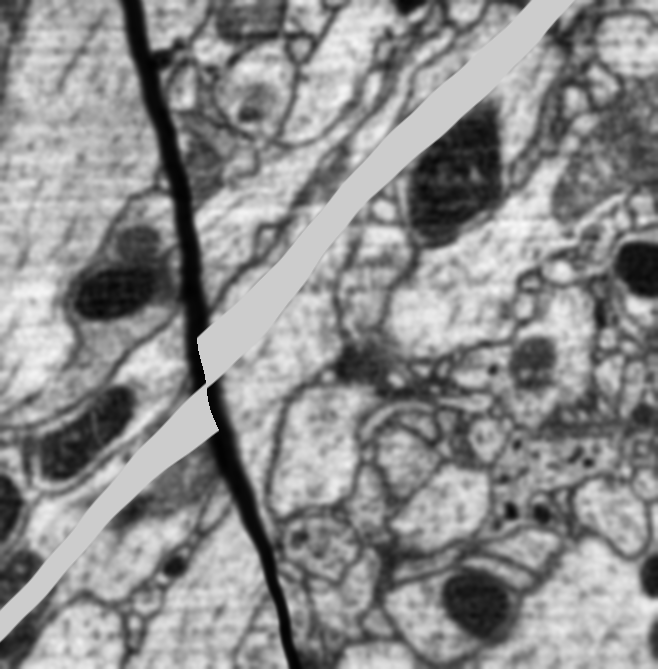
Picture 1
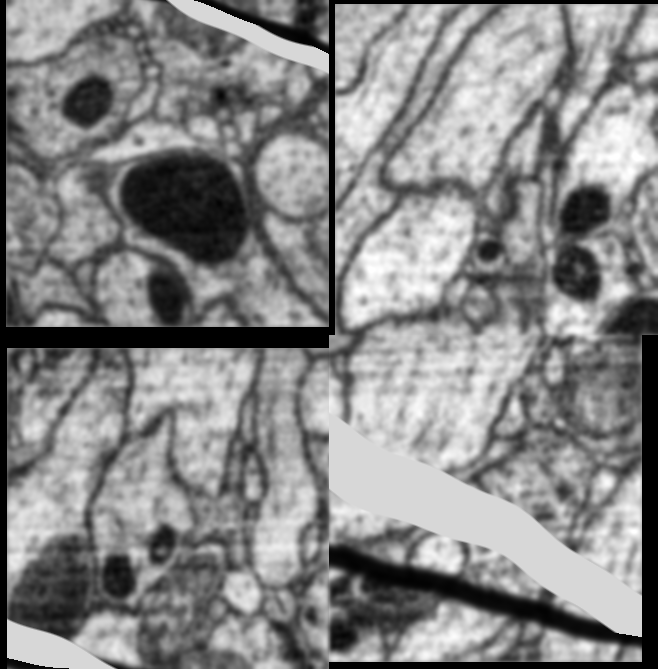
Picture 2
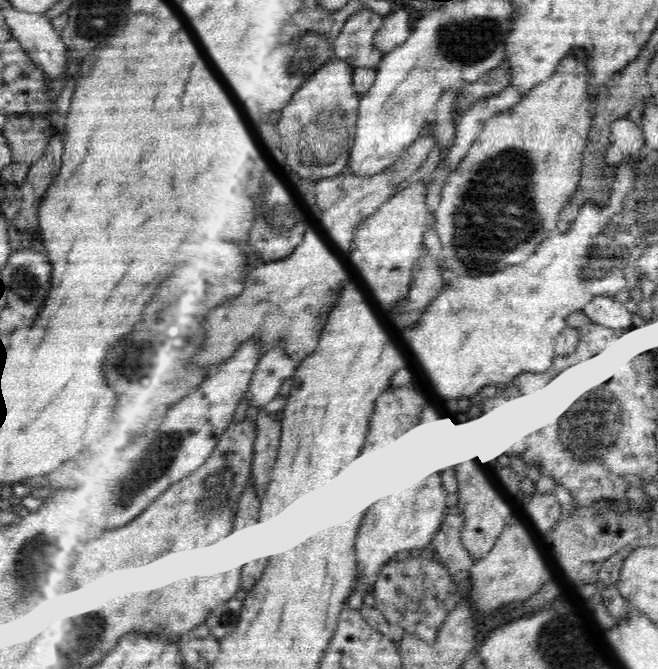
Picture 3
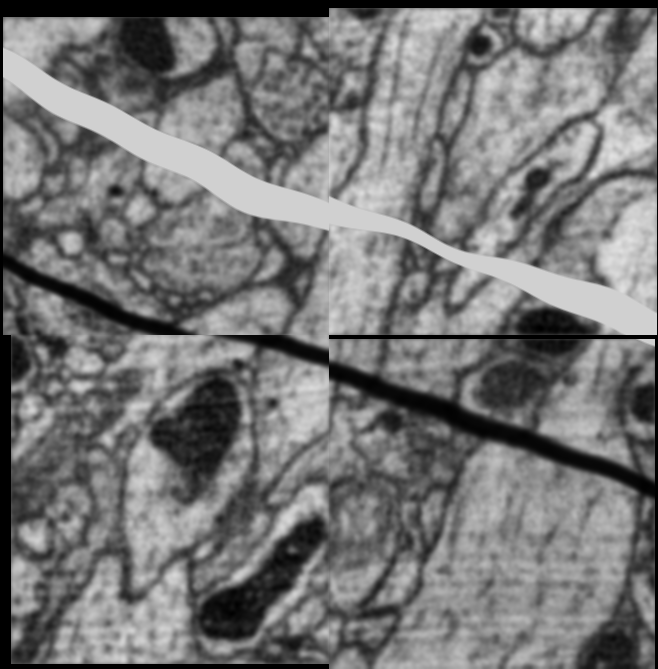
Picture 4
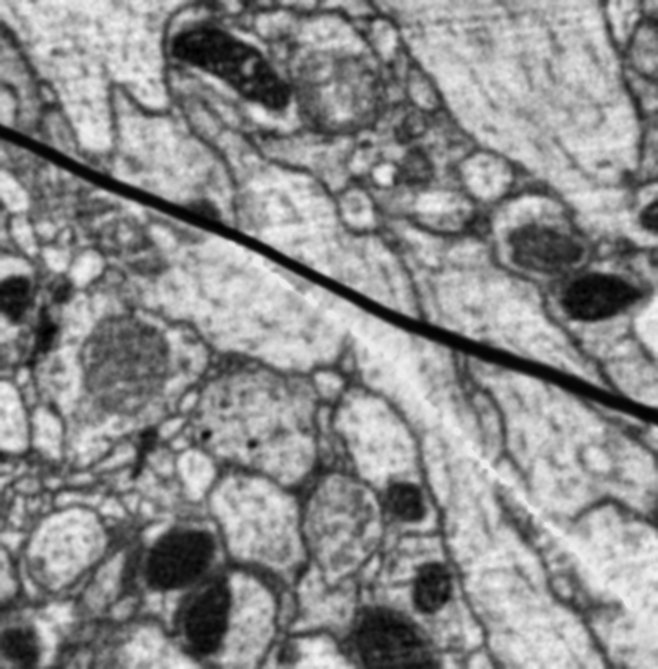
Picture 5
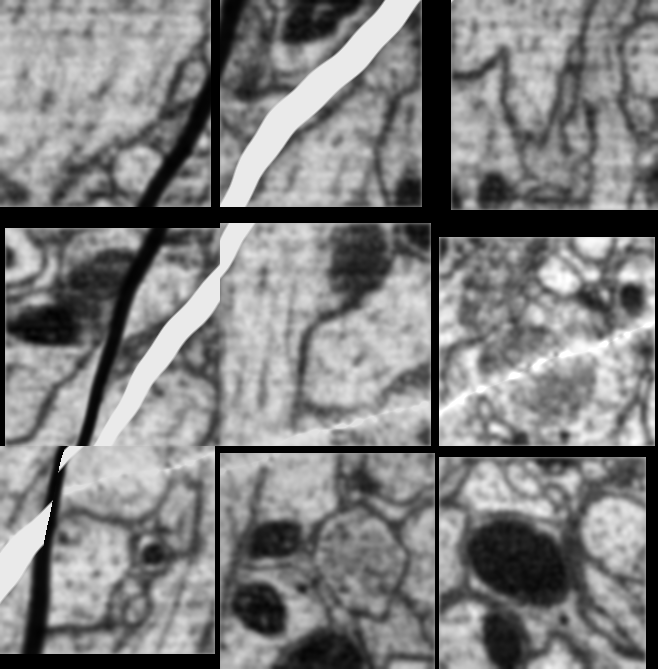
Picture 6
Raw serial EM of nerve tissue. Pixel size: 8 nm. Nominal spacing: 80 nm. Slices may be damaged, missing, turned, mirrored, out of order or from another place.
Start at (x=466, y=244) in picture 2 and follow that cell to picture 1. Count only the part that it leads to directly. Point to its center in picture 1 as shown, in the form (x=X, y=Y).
(x=79, y=654)

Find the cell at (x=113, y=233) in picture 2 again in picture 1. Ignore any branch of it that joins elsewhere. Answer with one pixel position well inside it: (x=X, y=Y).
(x=451, y=506)

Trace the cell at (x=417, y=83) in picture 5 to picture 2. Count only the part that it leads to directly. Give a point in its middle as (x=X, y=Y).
(x=512, y=419)

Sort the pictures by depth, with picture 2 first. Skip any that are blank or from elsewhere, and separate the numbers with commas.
2, 6, 5, 4, 3, 1

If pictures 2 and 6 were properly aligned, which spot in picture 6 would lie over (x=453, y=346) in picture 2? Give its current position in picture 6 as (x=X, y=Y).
(x=112, y=6)

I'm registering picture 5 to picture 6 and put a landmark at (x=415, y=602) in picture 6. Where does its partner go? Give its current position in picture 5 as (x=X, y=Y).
(x=296, y=580)

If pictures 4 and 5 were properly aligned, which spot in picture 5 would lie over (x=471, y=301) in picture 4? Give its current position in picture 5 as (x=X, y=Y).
(x=500, y=335)

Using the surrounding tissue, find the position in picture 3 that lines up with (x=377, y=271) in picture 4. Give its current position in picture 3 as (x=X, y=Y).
(x=314, y=388)

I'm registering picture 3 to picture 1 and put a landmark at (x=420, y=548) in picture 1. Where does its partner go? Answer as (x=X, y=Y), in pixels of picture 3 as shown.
(x=512, y=591)

